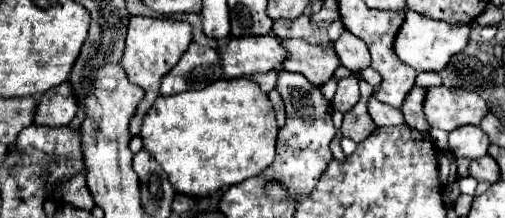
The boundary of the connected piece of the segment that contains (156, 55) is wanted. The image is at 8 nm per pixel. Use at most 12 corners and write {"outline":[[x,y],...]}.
{"outline":[[130,17],[122,69],[144,97],[130,119],[160,97],[170,73],[192,43],[184,21]]}

